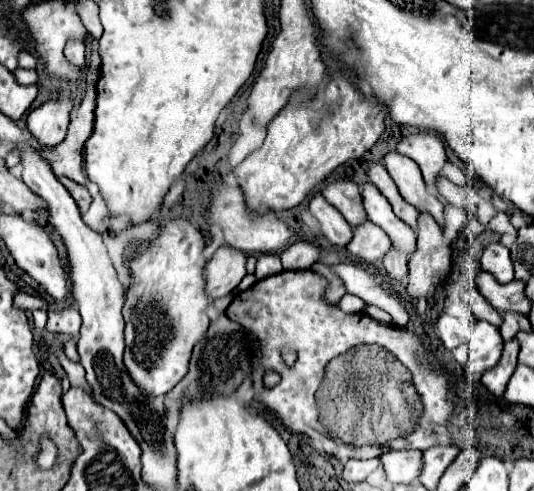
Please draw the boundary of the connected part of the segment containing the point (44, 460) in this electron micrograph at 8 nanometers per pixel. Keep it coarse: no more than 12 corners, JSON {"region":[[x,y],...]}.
{"region":[[41,440],[37,464],[51,468],[57,462],[57,448],[49,440]]}

